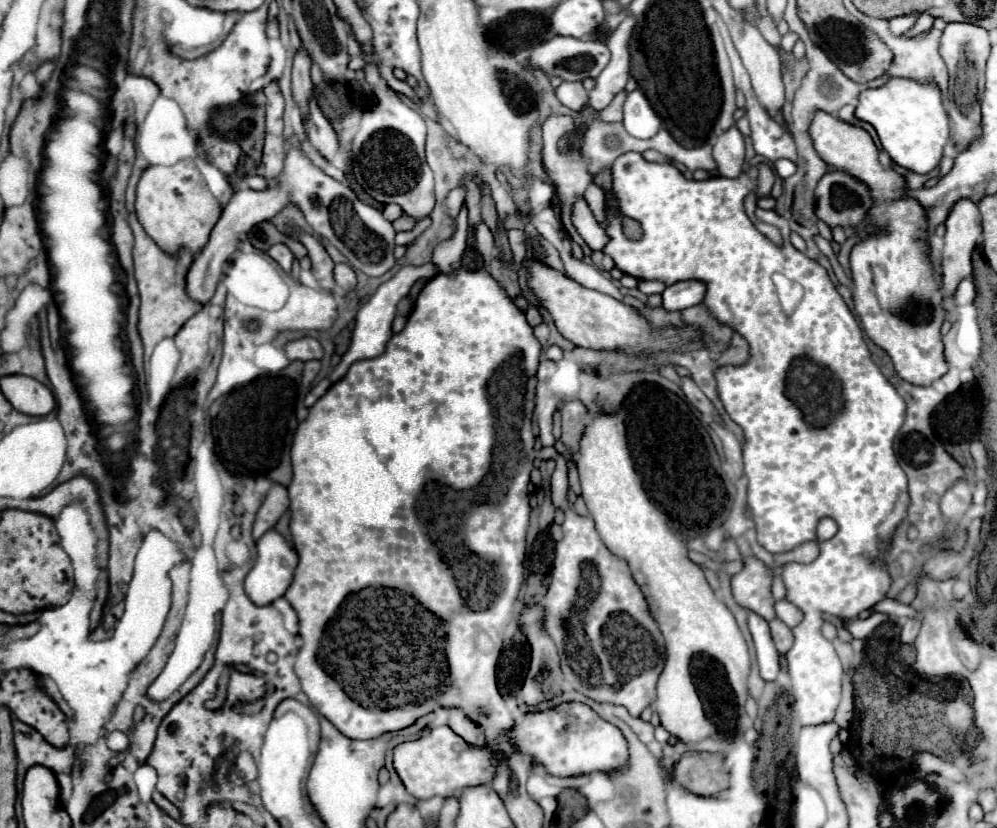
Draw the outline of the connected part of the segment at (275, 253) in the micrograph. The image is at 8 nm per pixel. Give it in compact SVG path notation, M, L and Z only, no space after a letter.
M275 244L275 246L271 246L267 254L273 256L273 260L277 260L277 264L279 264L285 272L291 272L293 254L291 254L291 250L289 250L285 244Z

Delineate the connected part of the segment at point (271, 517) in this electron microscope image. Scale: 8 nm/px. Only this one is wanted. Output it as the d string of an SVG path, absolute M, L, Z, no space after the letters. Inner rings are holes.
M273 484L255 516L253 522L253 540L257 542L267 530L271 530L277 520L281 518L281 514L287 510L289 506L289 498L287 498L287 488L283 488L281 484Z

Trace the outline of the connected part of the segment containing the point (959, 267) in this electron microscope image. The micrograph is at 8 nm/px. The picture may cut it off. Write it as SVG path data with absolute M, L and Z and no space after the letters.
M959 198L945 220L945 246L943 246L943 290L953 294L957 284L965 278L971 276L971 252L981 236L981 212L977 212L977 202L969 198Z

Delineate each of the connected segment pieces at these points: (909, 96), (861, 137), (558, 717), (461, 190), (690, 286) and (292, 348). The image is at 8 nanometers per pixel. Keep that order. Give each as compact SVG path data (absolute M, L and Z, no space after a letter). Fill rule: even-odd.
M891 78L885 86L869 88L859 94L855 116L857 116L857 120L869 122L877 130L883 150L891 156L891 160L895 164L899 164L911 172L917 172L917 174L929 174L931 170L935 170L939 166L943 148L949 140L949 116L941 104L941 92L937 88L923 86L923 84L919 84L915 80L907 80L907 78Z
M817 112L811 122L811 136L815 150L829 166L845 170L869 186L875 200L869 218L889 230L887 234L869 236L851 250L855 312L867 336L887 350L897 374L909 384L929 386L939 380L949 366L939 332L945 318L939 292L941 274L931 268L929 244L923 240L925 212L915 200L899 200L907 190L905 182L895 170L881 168L875 144L865 130L841 122L827 112Z
M561 704L553 710L547 712L537 712L537 714L527 714L521 724L517 724L511 730L511 740L517 744L517 750L525 754L529 760L543 762L543 766L555 774L555 776L575 776L575 774L585 774L585 772L601 772L601 770L611 770L611 768L625 768L627 764L627 742L621 734L619 728L613 724L601 720L591 708L585 704Z
M463 184L463 186L459 186L459 188L455 188L455 190L451 190L451 192L449 192L449 196L447 196L445 204L447 204L447 208L449 208L449 214L451 214L451 216L457 216L455 212L459 212L459 208L461 208L461 202L463 202L465 194L467 194L467 184Z
M687 280L687 282L677 282L669 288L665 288L663 296L663 308L667 312L681 312L685 308L701 304L705 296L705 284L697 280Z
M299 338L291 340L285 344L285 354L289 360L321 360L323 358L323 348L315 338Z

